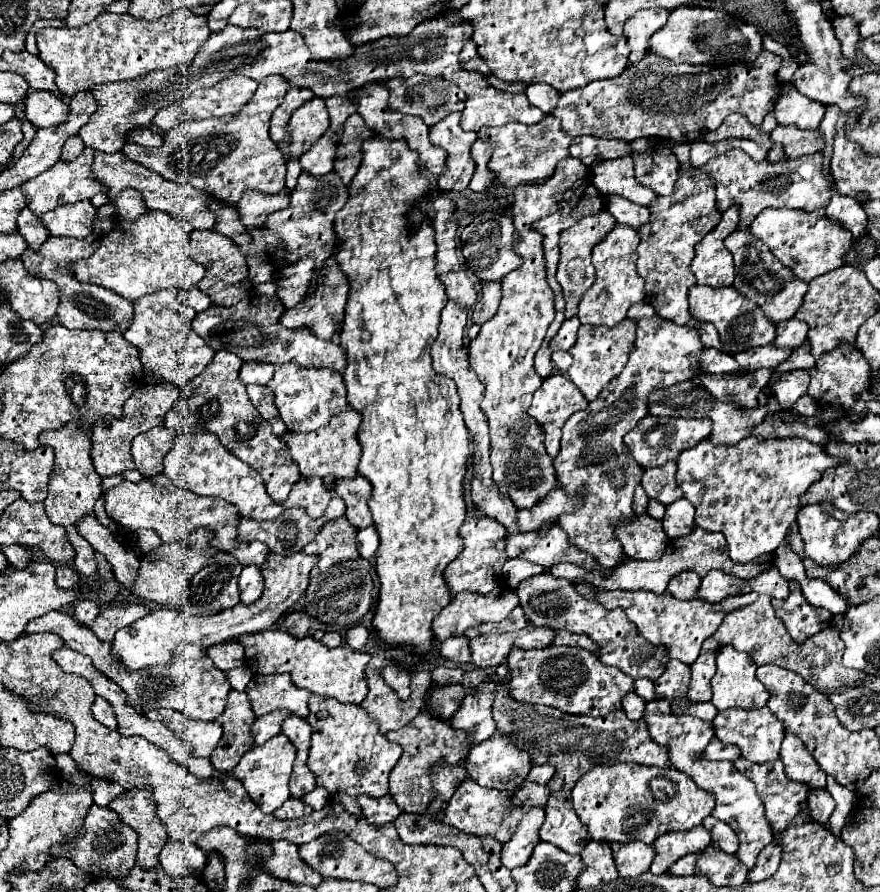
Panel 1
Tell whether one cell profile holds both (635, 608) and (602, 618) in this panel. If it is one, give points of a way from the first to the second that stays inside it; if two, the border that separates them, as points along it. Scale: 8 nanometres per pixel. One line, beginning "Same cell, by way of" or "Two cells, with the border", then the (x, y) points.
Two cells, with the border (585, 597), (601, 603), (609, 610), (622, 608), (623, 612), (626, 612), (628, 619), (636, 625), (639, 636), (641, 636)

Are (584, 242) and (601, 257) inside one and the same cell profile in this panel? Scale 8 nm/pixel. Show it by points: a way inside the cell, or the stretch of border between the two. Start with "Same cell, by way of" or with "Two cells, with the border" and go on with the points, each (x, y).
Two cells, with the border (577, 316), (580, 297), (595, 281), (595, 267), (591, 260), (592, 251), (617, 224)

